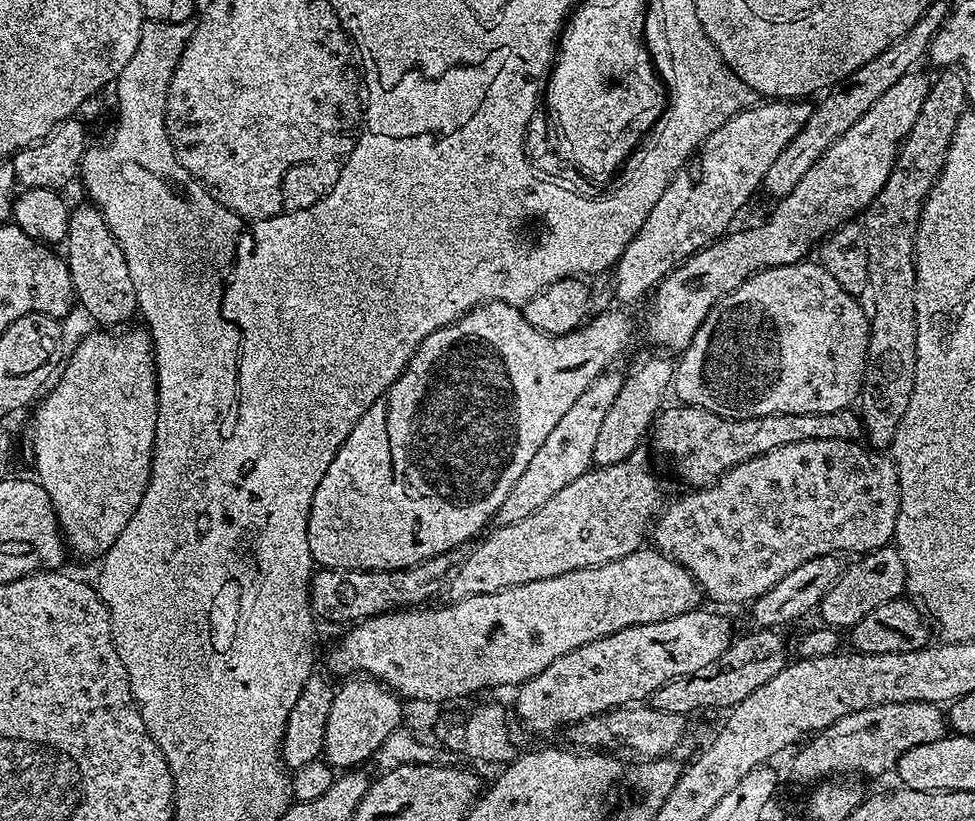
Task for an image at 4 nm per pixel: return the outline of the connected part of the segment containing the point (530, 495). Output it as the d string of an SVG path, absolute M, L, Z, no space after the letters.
M609 370L594 378L590 386L582 390L582 394L578 394L578 402L574 402L574 406L570 406L570 410L562 414L554 430L550 430L546 442L538 446L538 454L530 458L530 466L522 470L522 478L514 482L506 502L502 502L502 506L496 511L494 520L497 525L522 522L526 514L534 514L534 510L543 506L553 494L558 494L562 486L570 486L574 478L582 478L582 474L590 471L593 467L594 445L602 422L606 419L610 406L614 406L614 398L618 398L618 390L622 390L623 385L624 376L616 373L616 370Z

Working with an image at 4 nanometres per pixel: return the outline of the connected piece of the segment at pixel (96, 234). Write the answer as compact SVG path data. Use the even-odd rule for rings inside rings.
M83 202L77 208L71 209L68 217L68 239L66 241L66 259L68 269L72 275L72 290L74 300L77 305L84 307L84 312L93 320L93 325L99 326L104 330L112 330L116 323L120 320L120 300L135 301L136 291L134 290L134 282L130 282L130 266L126 266L126 258L122 254L122 246L118 246L118 242L114 238L114 234L110 234L110 230L106 226L106 222L102 218L102 214L97 208L93 208L91 203Z

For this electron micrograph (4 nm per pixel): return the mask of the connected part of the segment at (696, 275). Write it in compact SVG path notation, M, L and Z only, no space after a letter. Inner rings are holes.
M909 72L894 83L890 89L878 97L850 129L802 174L798 186L790 190L788 196L779 201L780 204L768 216L765 224L756 224L753 228L744 228L741 232L732 230L723 238L712 244L707 244L701 252L689 256L683 264L677 264L669 276L665 276L656 285L651 293L652 305L648 308L648 336L656 344L661 344L669 353L683 353L690 346L698 326L706 318L712 307L718 303L727 292L733 292L742 282L746 282L755 272L761 268L773 268L774 266L786 266L787 264L799 264L805 259L808 251L815 249L825 238L832 235L841 225L857 217L870 201L877 196L878 191L886 184L890 176L890 170L896 161L899 147L914 126L914 121L921 113L922 105L929 93L931 79L924 74Z

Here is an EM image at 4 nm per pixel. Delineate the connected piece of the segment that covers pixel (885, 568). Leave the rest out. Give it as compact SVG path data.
M895 546L875 548L873 552L865 552L853 564L849 563L844 573L834 582L831 590L820 599L818 613L825 625L837 630L850 630L870 610L878 610L882 602L901 599L906 592L906 573L904 570L904 559L900 549Z

